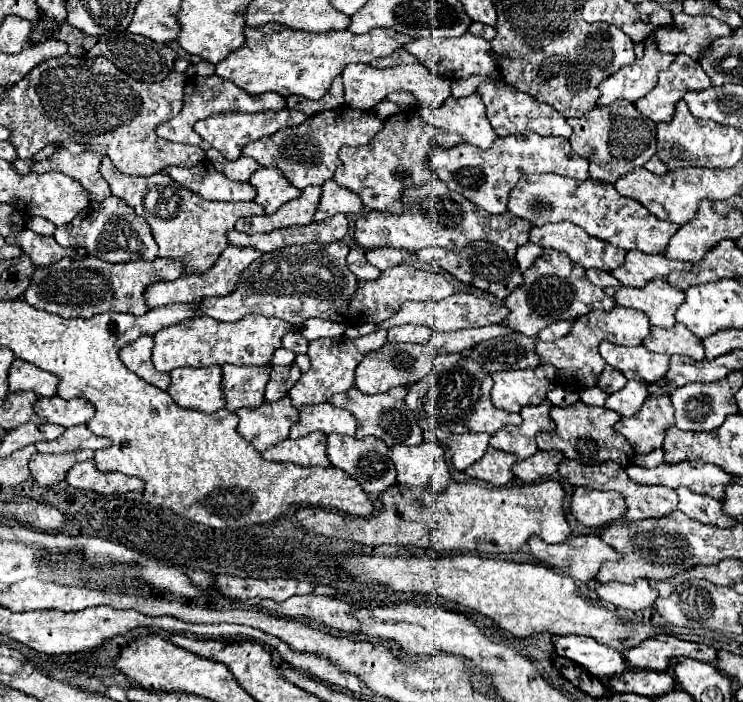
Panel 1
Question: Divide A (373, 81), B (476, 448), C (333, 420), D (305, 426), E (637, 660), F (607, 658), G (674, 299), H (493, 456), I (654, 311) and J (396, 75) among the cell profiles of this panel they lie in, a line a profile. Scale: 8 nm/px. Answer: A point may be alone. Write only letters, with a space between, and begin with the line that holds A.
A J
B
C D
E
F
G I
H

